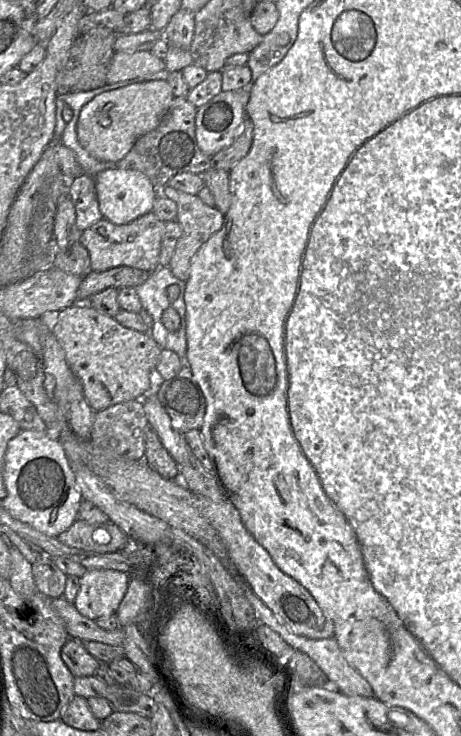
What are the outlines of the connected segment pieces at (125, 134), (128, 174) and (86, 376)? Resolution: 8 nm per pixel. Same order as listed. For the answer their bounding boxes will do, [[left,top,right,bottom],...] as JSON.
[[77,80,174,163],[94,167,158,224],[53,303,161,412]]

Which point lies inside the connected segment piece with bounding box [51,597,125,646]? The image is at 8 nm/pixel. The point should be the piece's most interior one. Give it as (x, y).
(77, 626)

